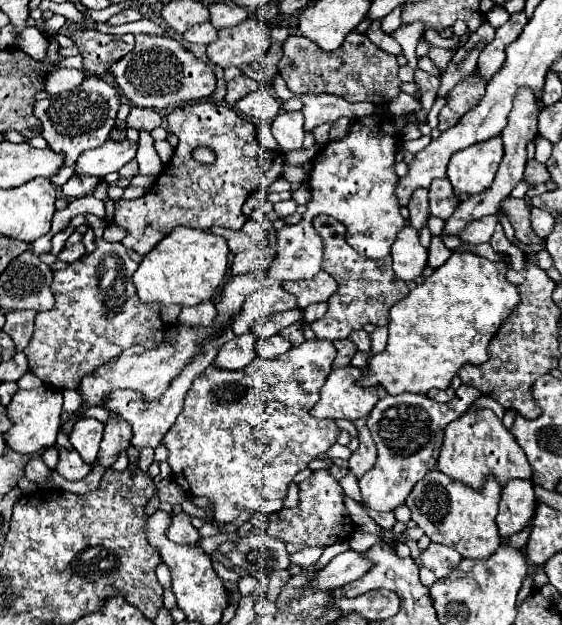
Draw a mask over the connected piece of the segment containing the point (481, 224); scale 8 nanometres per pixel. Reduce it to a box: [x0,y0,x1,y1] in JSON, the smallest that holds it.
[458,215,498,245]

